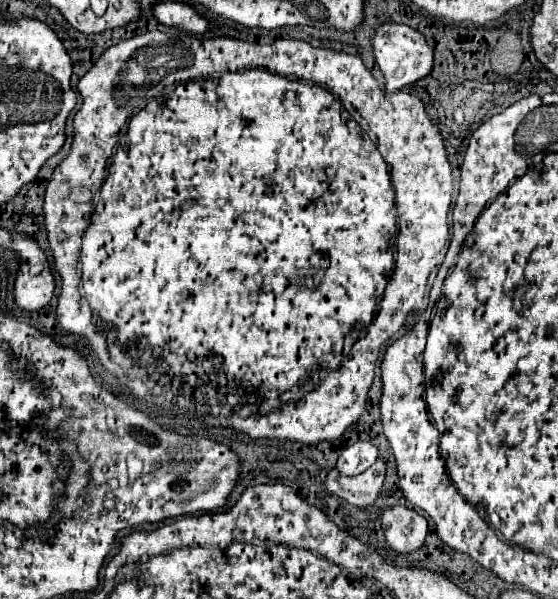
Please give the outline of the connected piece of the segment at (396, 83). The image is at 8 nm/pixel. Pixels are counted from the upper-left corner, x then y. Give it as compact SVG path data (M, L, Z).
M382 22L378 24L378 28L374 30L372 36L372 50L374 50L374 58L386 78L386 92L396 92L402 86L414 84L416 80L424 78L430 74L432 70L432 48L426 44L424 36L406 26L406 24L396 24L396 22Z

